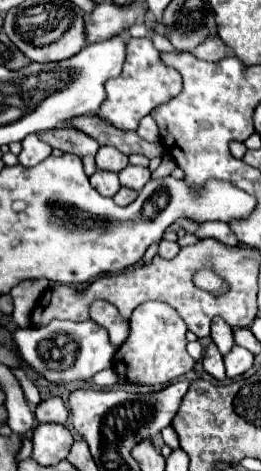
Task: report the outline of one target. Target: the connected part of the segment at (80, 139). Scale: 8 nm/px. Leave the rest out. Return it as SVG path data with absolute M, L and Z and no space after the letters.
M71 125L69 127L57 127L57 129L51 129L51 131L45 131L43 135L39 133L39 139L43 139L51 147L57 147L65 153L75 153L77 157L81 157L85 173L89 177L97 171L95 153L99 149L99 143L93 137L85 135L83 131L79 131Z

